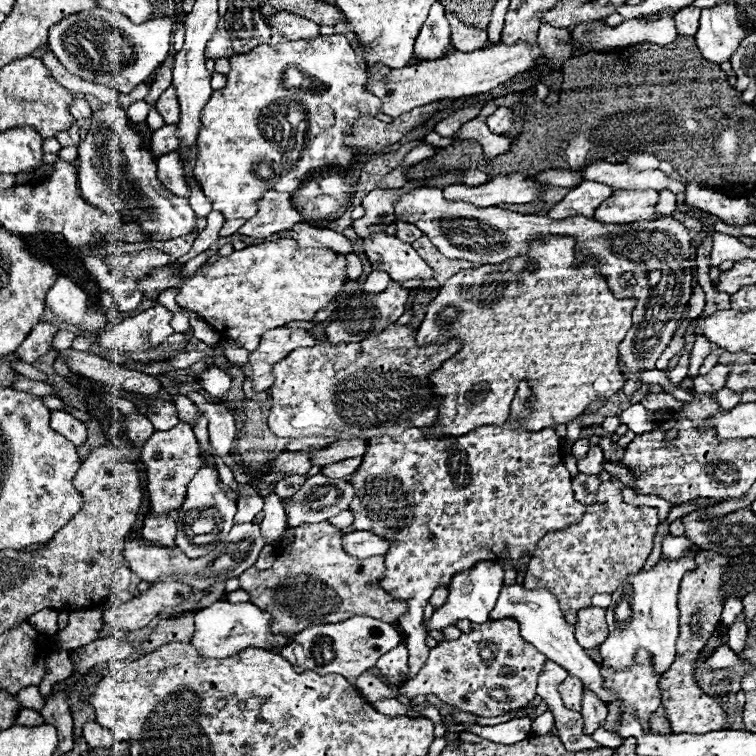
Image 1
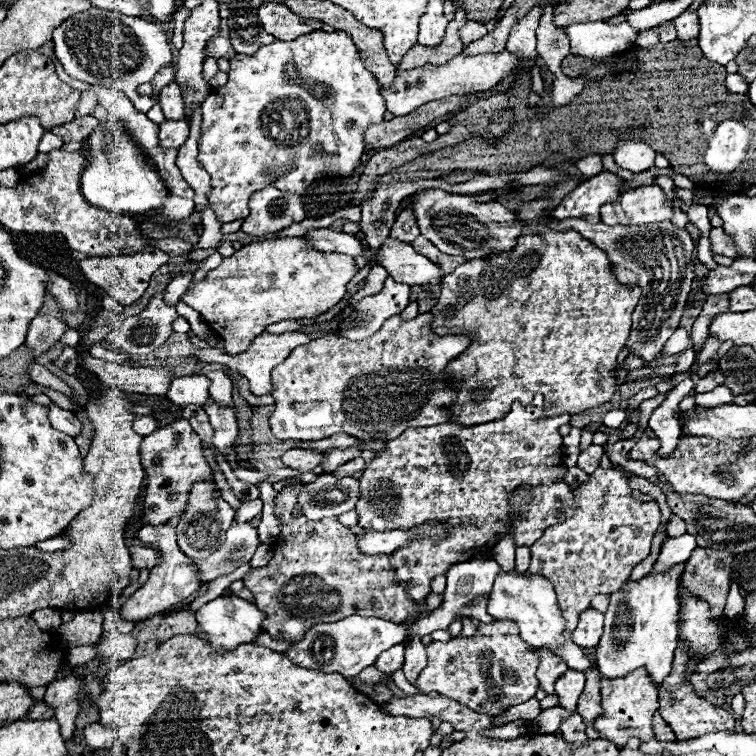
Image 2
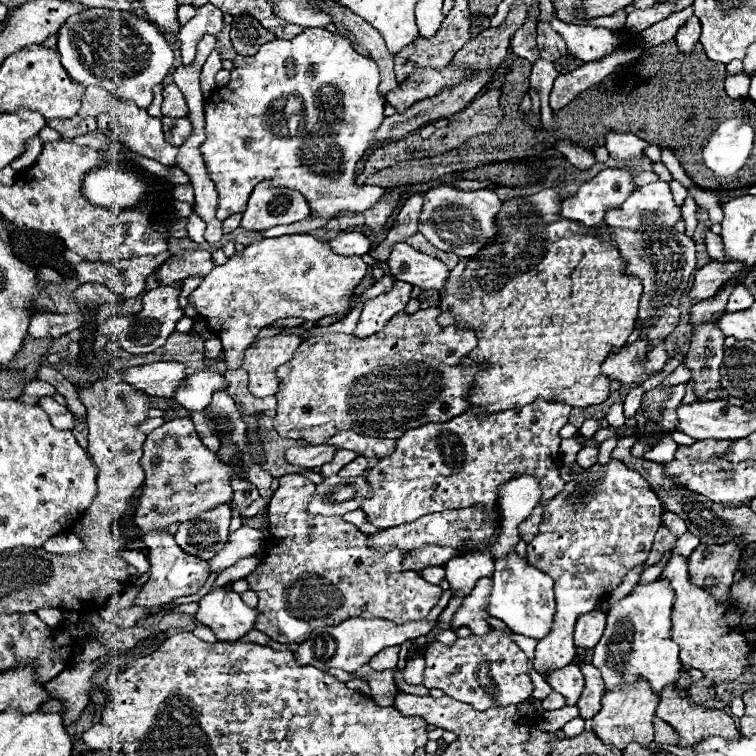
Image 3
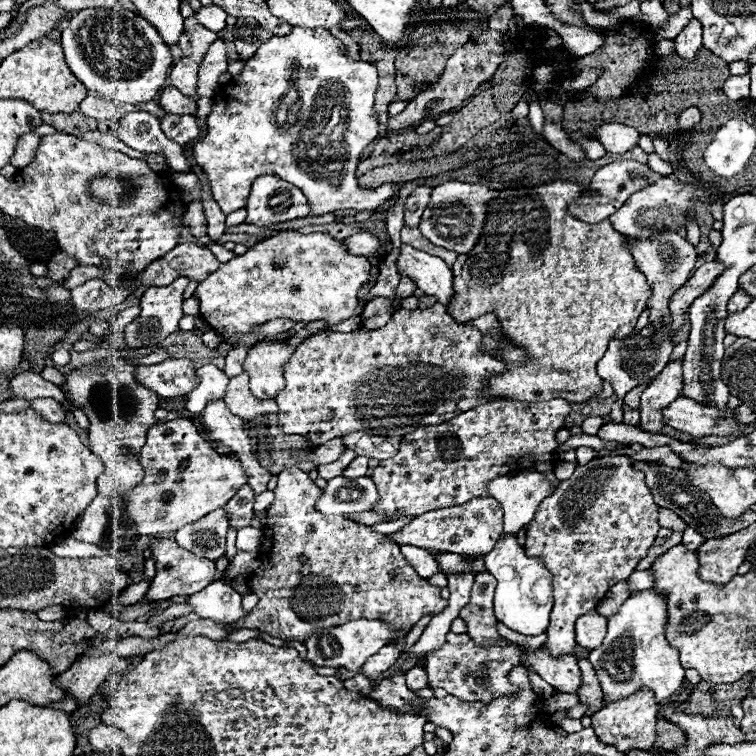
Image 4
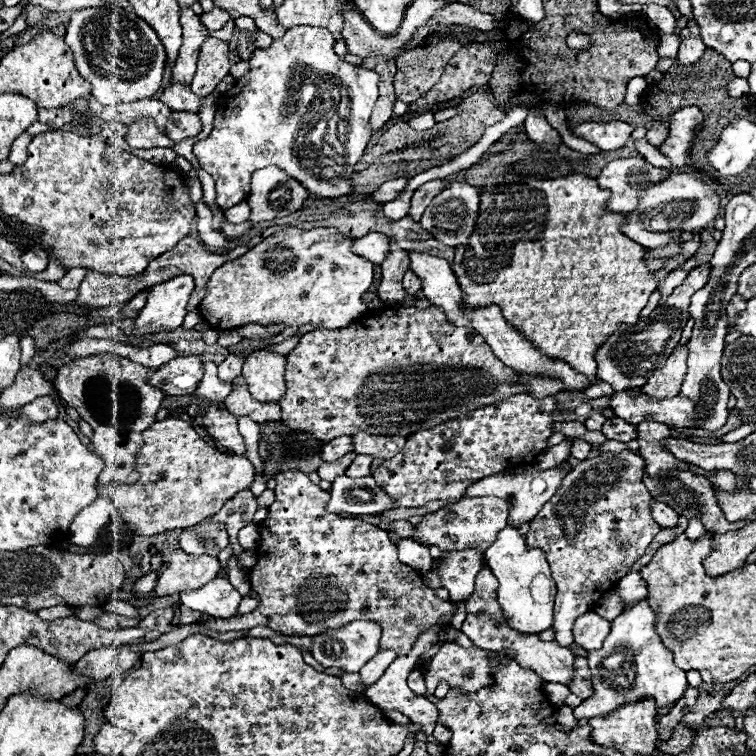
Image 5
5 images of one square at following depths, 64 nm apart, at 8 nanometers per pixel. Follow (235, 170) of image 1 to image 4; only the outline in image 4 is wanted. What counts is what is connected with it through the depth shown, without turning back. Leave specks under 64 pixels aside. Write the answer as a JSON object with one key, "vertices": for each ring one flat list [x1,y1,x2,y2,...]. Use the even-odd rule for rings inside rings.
{"vertices":[[294,28,292,34,288,34,288,36,272,36,266,44,262,44,256,50,256,54,252,58,242,60,242,62,244,62,242,72,238,76,234,76,230,80,230,84,226,84,224,88,218,88,216,96,212,98,214,108,208,114,208,134,204,136,204,140,200,140,194,146,194,156,196,156,198,164,202,166,202,170,206,172,212,192,214,192,214,198,226,216,230,212,246,206,246,200,248,200,248,194,252,188,252,180,256,180,256,176,264,176,268,172,280,176,282,180,288,180,290,184,296,184,296,188,300,188,306,194,312,216,326,216,326,214,334,214,338,210,348,210,348,208,358,210,358,212,376,210,378,206,390,202,390,198,398,192,398,184,384,184,378,188,362,188,358,184,358,178,354,176,364,148,378,138,378,120,374,118,374,96,376,96,376,86,378,86,378,70,374,64,364,62,364,60,352,60,342,50,342,42,338,38,334,38,326,28,314,28,314,30,312,28]]}

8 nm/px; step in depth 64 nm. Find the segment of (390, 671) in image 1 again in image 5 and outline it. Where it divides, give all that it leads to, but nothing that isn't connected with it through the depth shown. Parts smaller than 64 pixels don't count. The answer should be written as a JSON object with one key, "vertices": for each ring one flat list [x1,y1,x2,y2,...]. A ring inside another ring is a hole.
{"vertices":[[380,650,372,660,368,660,368,664,364,664,364,668,360,670,362,676,362,684,364,686,372,686,382,674,384,670,396,660,396,652,392,650]]}

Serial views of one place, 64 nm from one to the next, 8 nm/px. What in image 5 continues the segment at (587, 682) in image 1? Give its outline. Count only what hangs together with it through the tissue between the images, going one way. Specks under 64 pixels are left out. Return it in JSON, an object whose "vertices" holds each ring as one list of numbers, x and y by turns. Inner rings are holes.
{"vertices":[[516,528,500,530,496,542,484,552,484,566,492,570,498,578,498,604,504,612,504,618,518,632,544,632,552,626,554,612,554,580,550,576,550,568,542,550,526,548,526,540,518,534]]}

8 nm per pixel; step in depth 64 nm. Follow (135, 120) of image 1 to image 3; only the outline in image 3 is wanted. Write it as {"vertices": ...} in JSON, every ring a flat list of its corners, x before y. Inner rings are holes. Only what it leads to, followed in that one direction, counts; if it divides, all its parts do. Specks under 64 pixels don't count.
{"vertices":[[88,8,68,18,56,36,62,66,72,80,116,92,122,100,130,100,144,110,152,104,150,88,162,84,174,62,170,44,152,22,120,10]]}

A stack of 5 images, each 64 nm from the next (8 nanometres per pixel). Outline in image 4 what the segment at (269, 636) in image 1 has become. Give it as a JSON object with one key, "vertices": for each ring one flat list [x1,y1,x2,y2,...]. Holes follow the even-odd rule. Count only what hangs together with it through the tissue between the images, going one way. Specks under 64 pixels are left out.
{"vertices":[[212,582,204,590,192,594,188,604,194,606,194,612,200,618,218,622,218,624,236,624,246,618,248,612,242,608,242,596,228,582]]}

